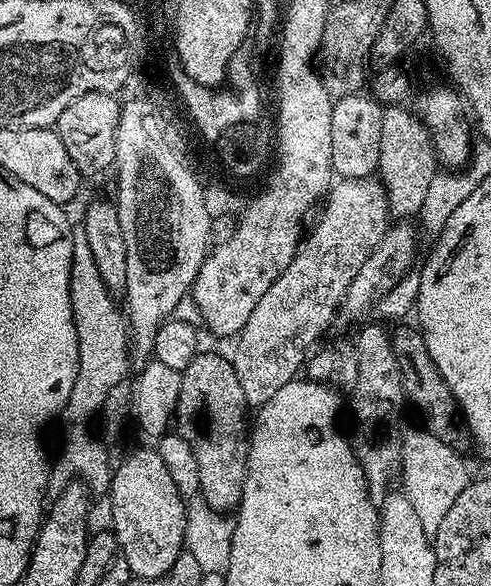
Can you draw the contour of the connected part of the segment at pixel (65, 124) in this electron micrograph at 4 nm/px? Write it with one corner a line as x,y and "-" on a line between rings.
90,92
81,94
65,110
61,110
53,127
59,133
61,142
65,142
65,150
69,150
69,158
73,158
73,166
77,166
80,177
95,176
112,167
115,163
115,135
119,125
120,101
109,92

